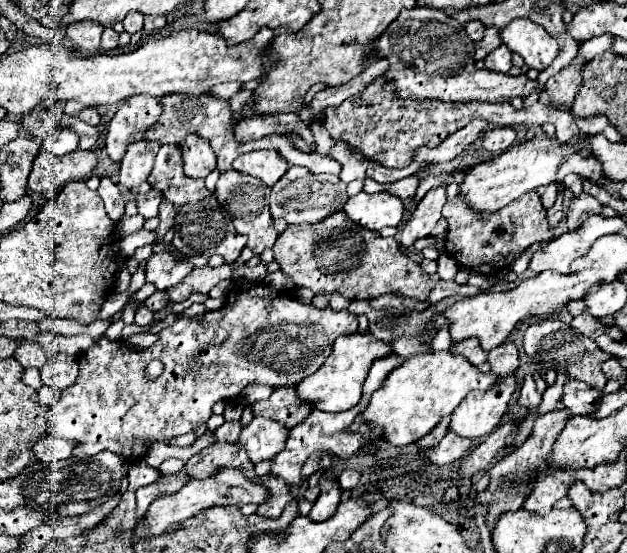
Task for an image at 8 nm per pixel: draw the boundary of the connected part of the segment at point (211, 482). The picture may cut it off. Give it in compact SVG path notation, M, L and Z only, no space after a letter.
M224 469L222 473L208 477L208 479L192 479L190 483L186 483L178 493L174 495L166 495L166 497L158 497L146 513L146 519L138 523L136 533L140 537L150 537L150 535L158 535L164 529L168 529L170 525L184 521L188 517L192 517L194 513L200 513L202 509L214 507L214 505L246 505L246 503L266 503L270 499L270 491L260 485L254 483L252 479L248 479L242 469Z

